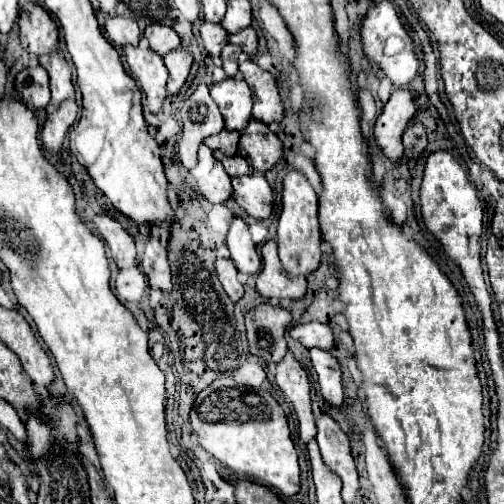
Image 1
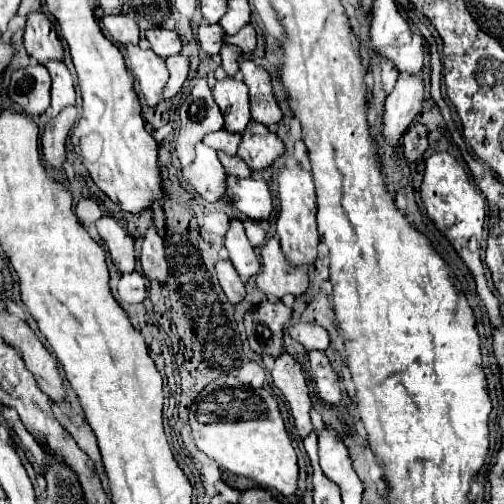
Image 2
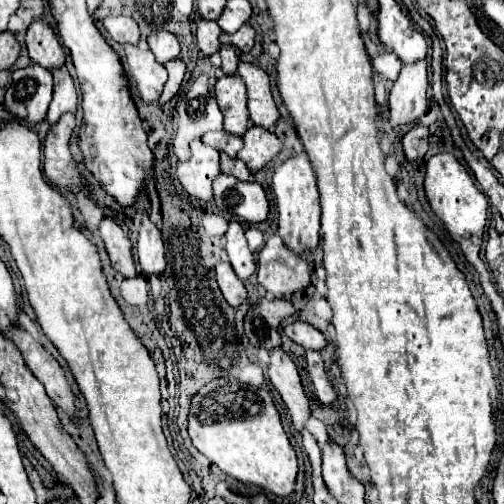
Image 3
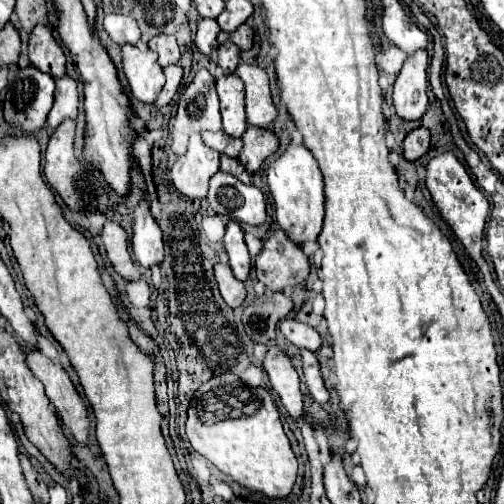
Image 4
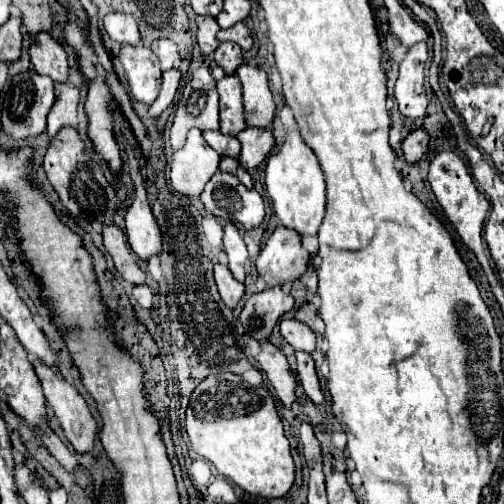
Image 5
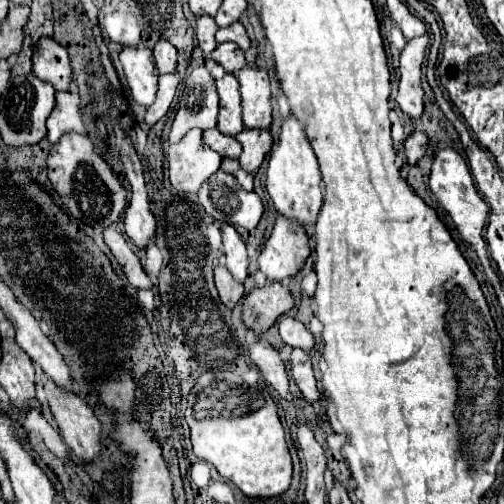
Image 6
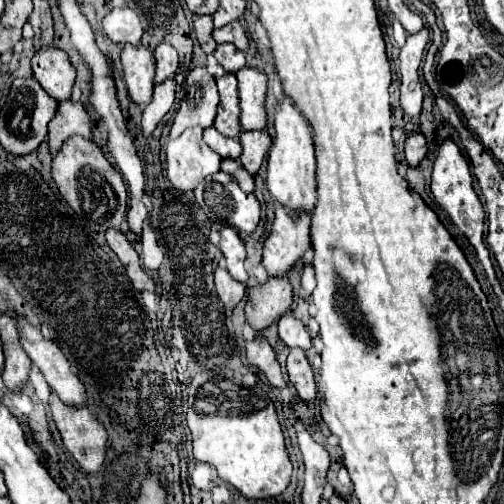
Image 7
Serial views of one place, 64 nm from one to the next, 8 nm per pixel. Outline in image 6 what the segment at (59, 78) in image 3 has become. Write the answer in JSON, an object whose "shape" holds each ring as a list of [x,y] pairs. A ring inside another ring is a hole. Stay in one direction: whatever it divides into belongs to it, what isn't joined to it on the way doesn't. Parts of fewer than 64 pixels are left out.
{"shape":[[[56,92],[56,106],[48,116],[48,140],[56,144],[64,132],[80,132],[86,134],[80,112],[78,112],[80,98],[74,92]]]}

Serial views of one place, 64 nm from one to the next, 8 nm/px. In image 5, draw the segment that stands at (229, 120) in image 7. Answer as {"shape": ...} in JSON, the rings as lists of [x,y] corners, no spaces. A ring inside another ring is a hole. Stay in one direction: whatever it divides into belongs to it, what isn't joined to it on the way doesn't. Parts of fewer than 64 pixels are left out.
{"shape":[[[236,74],[218,80],[220,94],[220,132],[236,136],[246,128],[242,108],[242,84]]]}

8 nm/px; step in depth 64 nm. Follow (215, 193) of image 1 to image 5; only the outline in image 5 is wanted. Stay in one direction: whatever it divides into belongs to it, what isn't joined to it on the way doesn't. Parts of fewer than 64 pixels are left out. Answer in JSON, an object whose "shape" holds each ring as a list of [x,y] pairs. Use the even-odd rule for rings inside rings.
{"shape":[[[190,130],[184,148],[176,150],[170,166],[170,180],[174,190],[186,196],[200,196],[206,182],[218,170],[220,156],[204,144],[200,130]]]}

